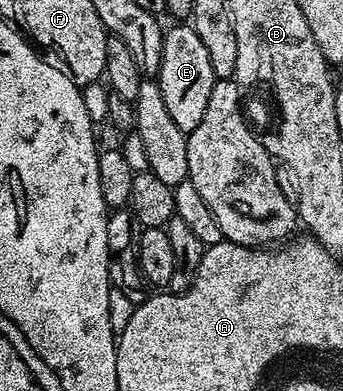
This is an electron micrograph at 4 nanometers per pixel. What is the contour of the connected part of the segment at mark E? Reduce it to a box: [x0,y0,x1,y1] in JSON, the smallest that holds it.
[155,25,214,133]

